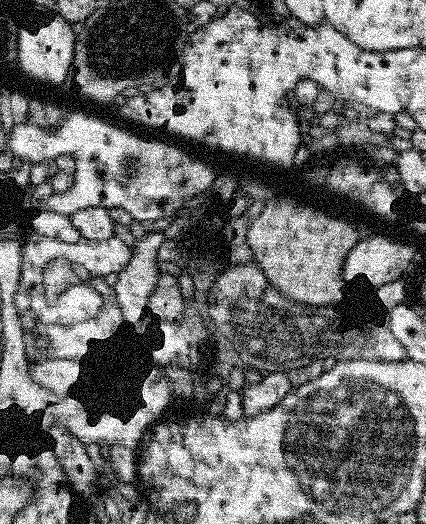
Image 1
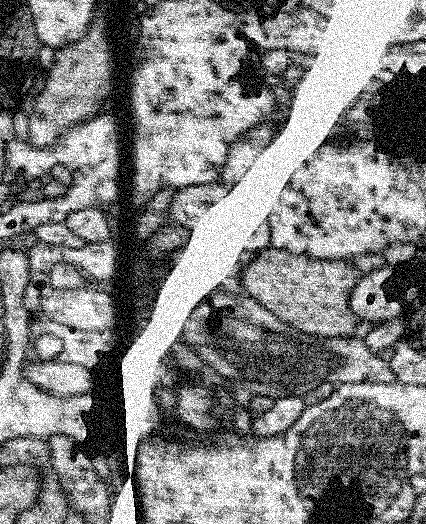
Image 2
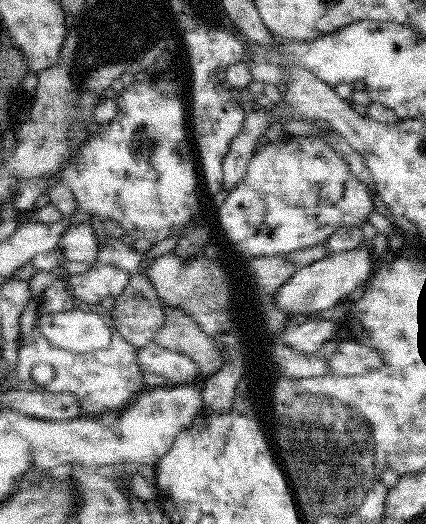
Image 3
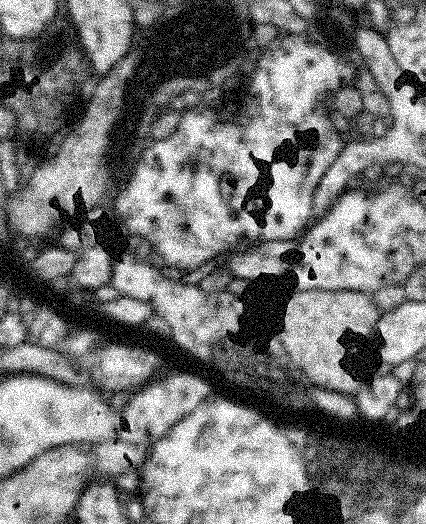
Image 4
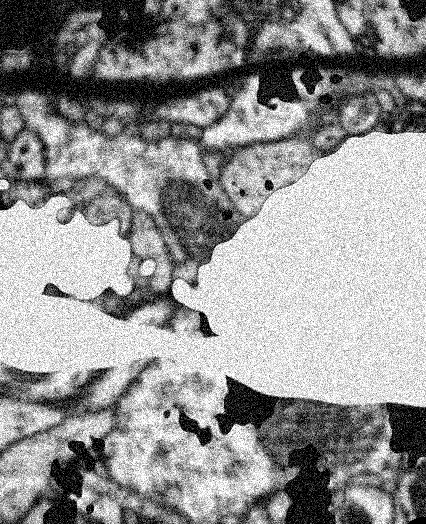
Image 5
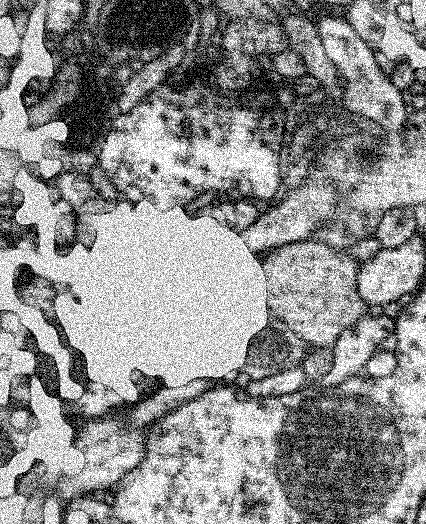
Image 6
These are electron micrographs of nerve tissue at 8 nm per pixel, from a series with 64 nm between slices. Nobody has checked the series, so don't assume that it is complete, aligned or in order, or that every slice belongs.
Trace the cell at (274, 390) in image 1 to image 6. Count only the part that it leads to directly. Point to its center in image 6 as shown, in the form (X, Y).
(290, 382)

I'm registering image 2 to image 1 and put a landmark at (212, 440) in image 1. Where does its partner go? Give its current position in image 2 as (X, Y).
(222, 470)

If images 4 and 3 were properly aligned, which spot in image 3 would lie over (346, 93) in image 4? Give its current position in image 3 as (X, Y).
(229, 67)

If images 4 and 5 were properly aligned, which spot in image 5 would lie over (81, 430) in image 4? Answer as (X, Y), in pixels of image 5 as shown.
(34, 425)

